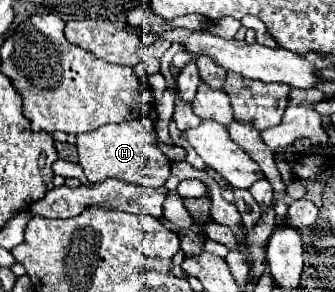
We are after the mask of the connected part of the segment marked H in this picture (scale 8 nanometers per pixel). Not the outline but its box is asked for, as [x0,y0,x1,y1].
[76,119,164,187]

